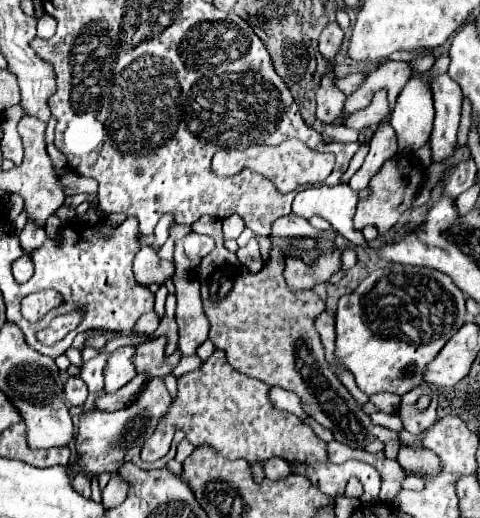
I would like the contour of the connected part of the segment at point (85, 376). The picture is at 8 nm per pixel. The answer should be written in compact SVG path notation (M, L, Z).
M100 350L100 354L82 364L80 378L86 382L90 392L102 392L104 388L104 364L108 362L108 352Z

